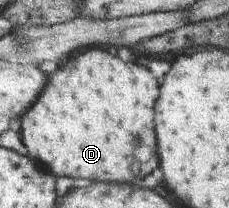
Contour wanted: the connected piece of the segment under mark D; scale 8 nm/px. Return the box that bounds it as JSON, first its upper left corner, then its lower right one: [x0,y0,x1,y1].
[20,47,160,183]

